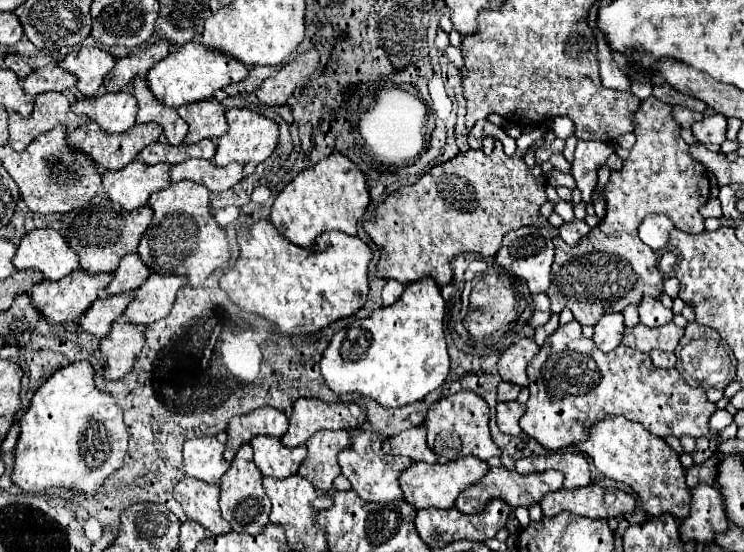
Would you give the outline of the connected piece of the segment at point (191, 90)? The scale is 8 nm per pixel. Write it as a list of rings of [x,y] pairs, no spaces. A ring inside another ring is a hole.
[[[190,41],[182,47],[174,47],[166,59],[158,61],[146,73],[150,91],[170,107],[180,107],[186,103],[196,103],[202,99],[210,99],[214,91],[238,83],[248,75],[248,67],[238,63],[238,59],[230,59],[230,55],[222,55],[220,51],[206,51],[206,45]]]

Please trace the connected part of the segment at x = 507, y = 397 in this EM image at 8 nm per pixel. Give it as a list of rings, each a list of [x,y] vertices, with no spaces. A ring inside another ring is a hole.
[[[500,381],[500,385],[498,385],[498,401],[514,401],[520,391],[522,391],[520,385]]]

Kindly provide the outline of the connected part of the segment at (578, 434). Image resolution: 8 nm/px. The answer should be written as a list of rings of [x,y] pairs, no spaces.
[[[578,321],[560,325],[554,335],[546,339],[528,367],[528,377],[530,399],[520,427],[544,449],[552,451],[586,439],[586,429],[610,413],[624,415],[658,437],[702,437],[710,433],[708,419],[716,411],[706,391],[690,387],[676,369],[654,367],[648,353],[624,345],[602,353],[594,347],[592,339],[582,335]]]

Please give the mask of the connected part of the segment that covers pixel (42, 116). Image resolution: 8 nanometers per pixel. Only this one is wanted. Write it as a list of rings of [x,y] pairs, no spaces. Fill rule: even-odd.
[[[42,93],[36,95],[34,111],[30,117],[22,117],[18,113],[10,113],[10,145],[16,151],[26,149],[40,133],[50,131],[56,125],[66,125],[68,131],[74,131],[82,123],[86,123],[86,115],[76,115],[70,109],[70,101],[62,93]]]

